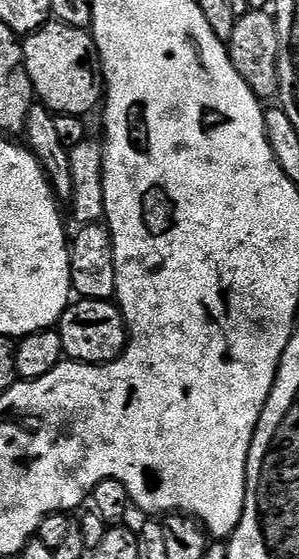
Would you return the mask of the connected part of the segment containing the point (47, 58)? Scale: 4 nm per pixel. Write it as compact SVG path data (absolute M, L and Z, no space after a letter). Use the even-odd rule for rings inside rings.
M50 22L43 25L37 32L30 32L24 37L25 65L27 74L33 83L36 99L44 104L50 112L62 116L88 117L93 107L100 105L103 100L103 73L101 70L101 55L97 52L97 44L92 35L84 28L67 26Z

